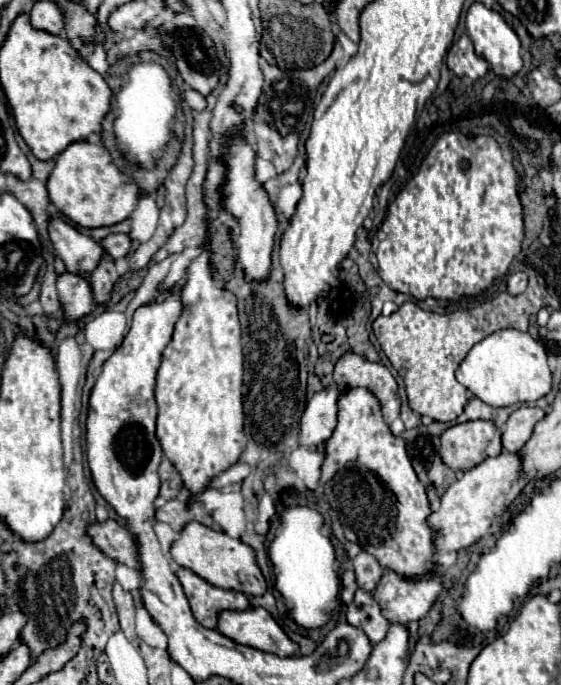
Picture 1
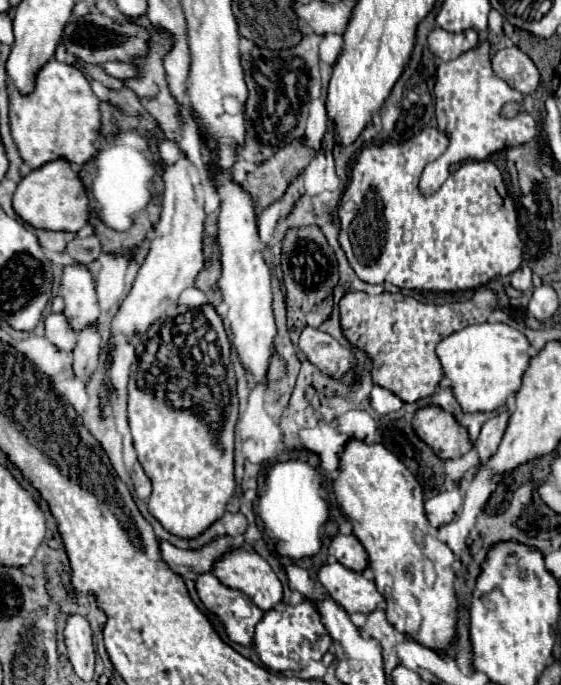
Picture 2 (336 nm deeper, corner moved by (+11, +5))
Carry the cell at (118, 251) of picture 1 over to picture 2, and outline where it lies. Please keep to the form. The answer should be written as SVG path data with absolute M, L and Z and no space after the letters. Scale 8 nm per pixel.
M87 236L87 238L75 238L67 244L65 252L69 258L77 264L89 264L101 256L101 242L97 236Z

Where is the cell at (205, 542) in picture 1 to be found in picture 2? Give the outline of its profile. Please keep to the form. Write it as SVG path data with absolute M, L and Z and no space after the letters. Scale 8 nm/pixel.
M235 548L213 568L213 574L229 588L241 590L263 612L283 602L283 584L257 552Z

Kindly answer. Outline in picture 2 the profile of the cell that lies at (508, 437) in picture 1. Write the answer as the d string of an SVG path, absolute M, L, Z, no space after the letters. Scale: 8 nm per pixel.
M501 412L501 414L497 414L495 418L491 418L483 424L481 434L475 442L481 464L485 464L497 452L497 446L499 446L503 434L505 434L505 428L507 428L507 420L509 420L509 414Z

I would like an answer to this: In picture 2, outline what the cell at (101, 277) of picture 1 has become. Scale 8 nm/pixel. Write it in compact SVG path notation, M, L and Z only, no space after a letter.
M85 328L79 332L77 346L73 350L73 372L75 378L81 380L83 384L89 382L93 372L97 370L99 364L99 352L101 352L101 336L97 328Z

